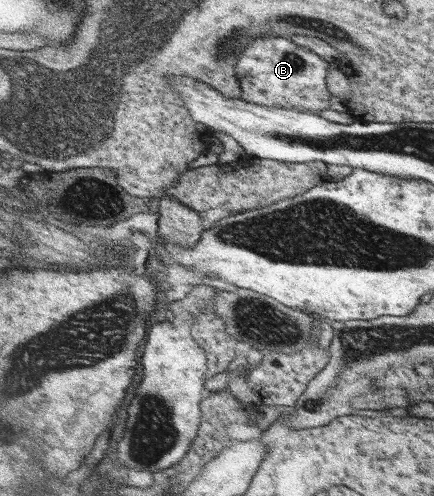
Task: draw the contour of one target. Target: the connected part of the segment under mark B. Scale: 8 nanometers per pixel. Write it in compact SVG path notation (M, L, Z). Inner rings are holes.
M279 36L253 38L244 49L236 73L242 82L242 99L257 105L317 113L331 107L331 92L325 78L327 60L318 53Z

